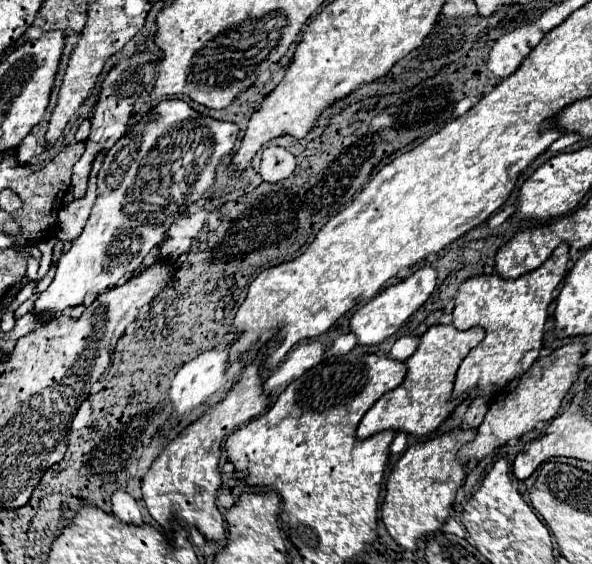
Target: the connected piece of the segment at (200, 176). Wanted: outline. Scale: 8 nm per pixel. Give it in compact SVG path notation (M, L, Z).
M162 100L144 116L144 120L138 122L138 126L124 134L124 138L120 138L116 146L112 146L112 150L108 150L108 154L104 156L102 168L98 172L96 204L92 208L88 224L84 226L84 232L60 258L54 282L34 302L32 312L40 318L40 322L48 324L62 310L80 306L86 294L102 294L104 290L118 286L122 278L132 276L140 268L144 256L164 240L166 230L178 216L184 214L186 206L202 198L202 194L212 186L216 166L222 156L232 152L236 138L236 124L208 118L192 110L184 100Z

